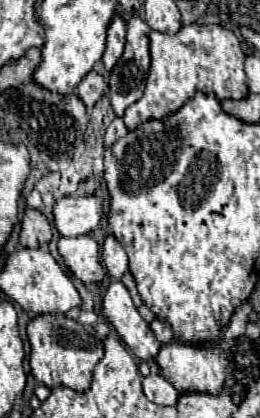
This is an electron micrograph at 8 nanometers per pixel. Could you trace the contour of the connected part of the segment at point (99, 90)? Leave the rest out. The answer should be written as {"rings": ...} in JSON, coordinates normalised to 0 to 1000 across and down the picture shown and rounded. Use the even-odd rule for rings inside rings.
{"rings":[[[373,170],[335,175],[304,208],[296,208],[296,227],[312,232],[312,242],[327,246],[335,261],[350,261],[396,227],[412,227],[412,194],[396,179],[381,179]]]}

